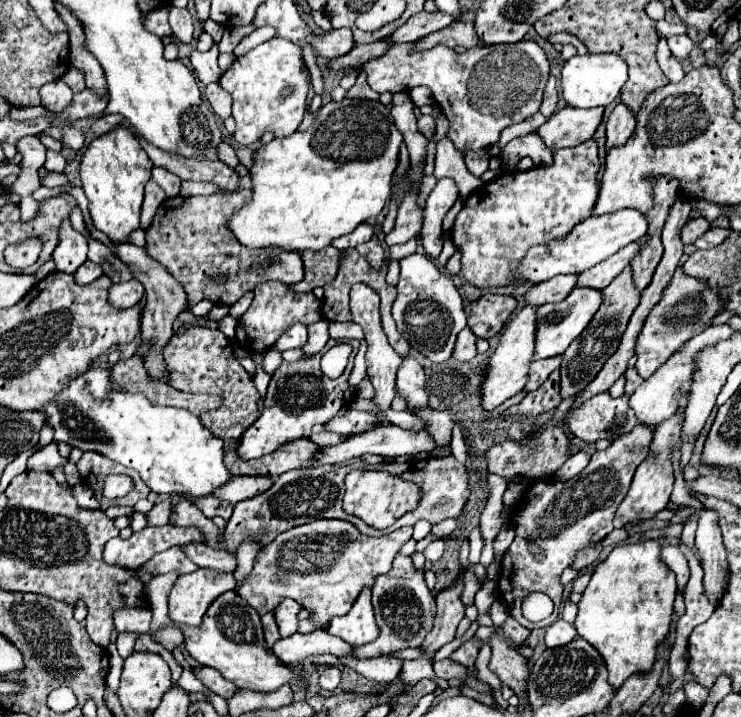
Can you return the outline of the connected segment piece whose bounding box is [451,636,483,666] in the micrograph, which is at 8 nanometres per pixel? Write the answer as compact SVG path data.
M473 636L471 640L467 640L465 644L461 644L453 654L451 654L451 660L463 664L463 666L473 666L475 660L477 660L477 654L479 654L479 648L483 646L483 640L479 640L477 636Z

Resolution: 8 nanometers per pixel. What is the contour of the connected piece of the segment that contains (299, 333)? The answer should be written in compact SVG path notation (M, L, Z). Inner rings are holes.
M293 324L289 330L285 330L281 334L275 348L283 352L283 350L289 350L289 348L303 348L305 344L307 344L307 326Z

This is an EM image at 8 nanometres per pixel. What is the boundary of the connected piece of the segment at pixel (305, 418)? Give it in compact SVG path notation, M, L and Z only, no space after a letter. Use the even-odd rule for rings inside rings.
M343 340L343 342L351 344L353 352L349 356L349 364L347 364L345 372L337 380L329 380L321 374L319 354L315 354L307 360L285 362L277 368L277 372L271 376L271 382L269 382L269 392L265 398L265 410L253 422L253 426L247 428L245 434L241 436L241 444L239 444L241 458L245 458L245 460L261 458L265 454L275 452L279 446L283 446L291 440L309 436L311 428L315 424L323 424L325 420L329 420L329 416L335 416L335 412L341 406L351 404L355 400L355 390L349 388L347 378L353 370L353 358L359 350L359 342L357 340Z

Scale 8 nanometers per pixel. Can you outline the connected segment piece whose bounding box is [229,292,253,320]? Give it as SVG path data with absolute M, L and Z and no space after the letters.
M249 292L249 294L245 294L241 300L237 300L233 306L231 306L231 310L229 310L229 314L231 316L235 316L237 320L239 320L239 316L251 306L251 300L253 300L253 292Z

